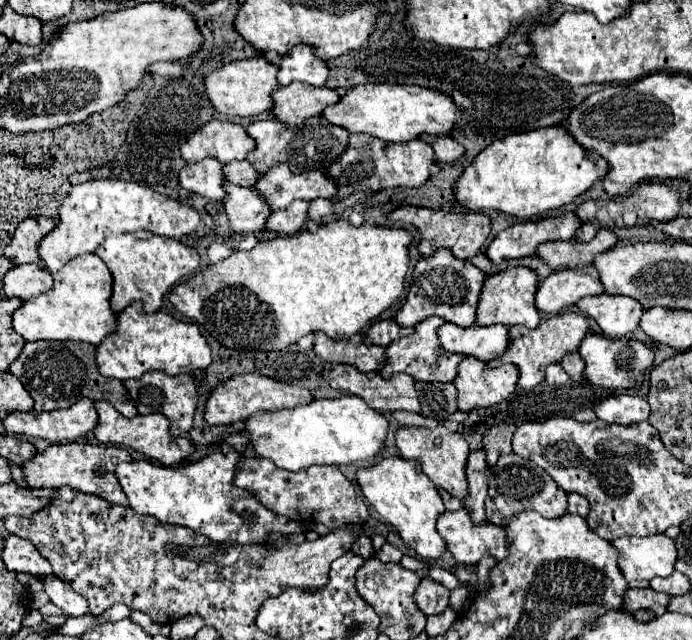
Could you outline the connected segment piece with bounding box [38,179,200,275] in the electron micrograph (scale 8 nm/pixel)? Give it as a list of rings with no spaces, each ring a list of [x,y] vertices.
[[[100,179],[86,181],[72,189],[60,207],[60,221],[56,229],[40,241],[40,257],[48,271],[54,275],[60,267],[70,263],[74,257],[84,253],[96,253],[100,241],[106,235],[122,235],[132,231],[150,231],[156,235],[166,235],[180,239],[182,233],[192,233],[200,223],[200,213],[190,205],[176,201],[172,197],[154,193],[148,187],[122,181],[122,179]]]

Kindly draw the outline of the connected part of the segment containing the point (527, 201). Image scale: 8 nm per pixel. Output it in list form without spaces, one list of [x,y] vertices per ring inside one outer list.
[[[544,127],[508,135],[488,145],[456,183],[456,199],[472,211],[498,209],[520,219],[534,219],[560,209],[608,175],[608,161],[582,149],[564,127]]]

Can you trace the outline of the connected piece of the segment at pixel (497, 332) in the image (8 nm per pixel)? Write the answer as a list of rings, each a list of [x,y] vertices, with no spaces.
[[[444,323],[438,329],[440,343],[450,353],[472,355],[482,361],[492,361],[504,355],[504,347],[508,347],[508,327],[492,325],[492,327],[456,327],[454,323]]]

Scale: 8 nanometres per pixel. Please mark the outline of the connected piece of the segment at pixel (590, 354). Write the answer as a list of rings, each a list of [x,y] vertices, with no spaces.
[[[588,333],[578,349],[580,357],[586,361],[586,377],[604,389],[638,389],[644,381],[646,369],[654,365],[654,351],[636,339],[610,339],[604,335]]]

